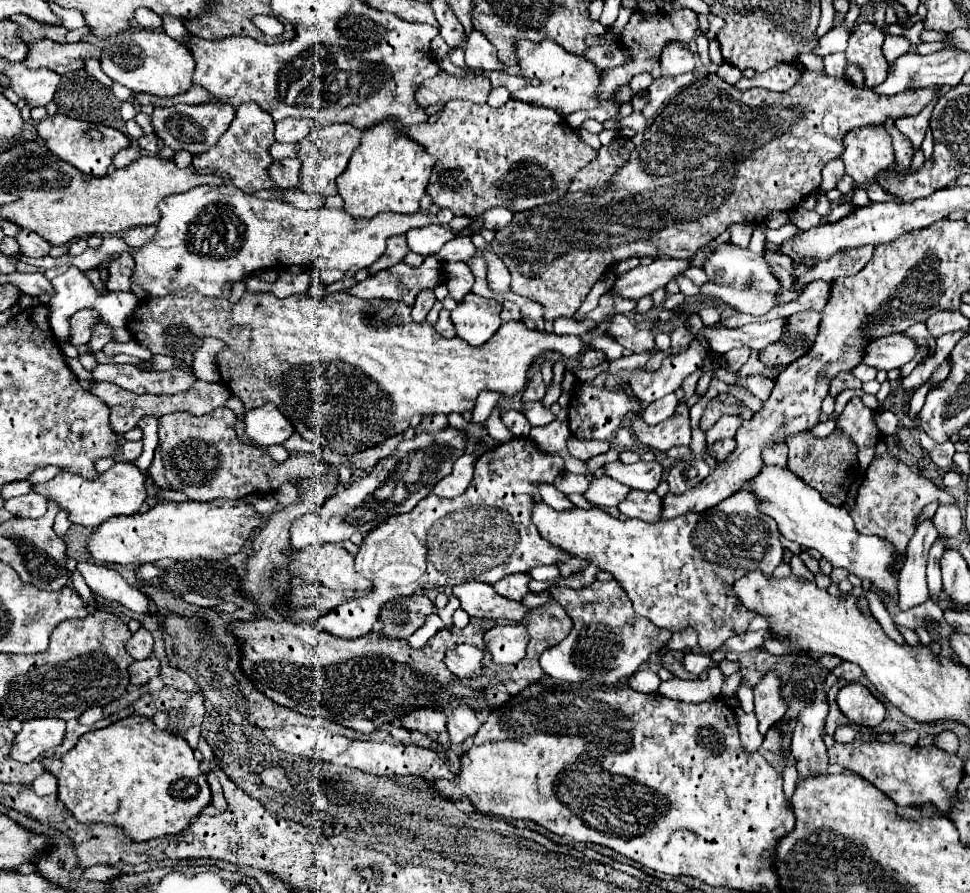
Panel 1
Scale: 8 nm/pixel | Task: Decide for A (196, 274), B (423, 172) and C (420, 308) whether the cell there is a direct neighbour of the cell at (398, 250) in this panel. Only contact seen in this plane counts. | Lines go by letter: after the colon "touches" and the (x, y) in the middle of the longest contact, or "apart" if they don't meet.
A: touches (385, 248)
B: apart
C: apart

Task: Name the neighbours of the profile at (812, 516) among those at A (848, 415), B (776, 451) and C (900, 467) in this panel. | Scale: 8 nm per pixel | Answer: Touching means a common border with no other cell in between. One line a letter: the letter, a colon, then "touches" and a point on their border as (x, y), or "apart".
A: apart
B: touches (774, 464)
C: touches (879, 538)

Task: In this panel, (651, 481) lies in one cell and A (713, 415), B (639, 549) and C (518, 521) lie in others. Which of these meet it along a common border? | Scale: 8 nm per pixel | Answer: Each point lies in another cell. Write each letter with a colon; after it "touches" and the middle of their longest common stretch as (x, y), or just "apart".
A: apart
B: apart
C: apart

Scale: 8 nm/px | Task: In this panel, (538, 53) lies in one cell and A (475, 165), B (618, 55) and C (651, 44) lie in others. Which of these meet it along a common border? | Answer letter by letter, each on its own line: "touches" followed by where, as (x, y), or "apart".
A: touches (540, 106)
B: touches (591, 62)
C: touches (596, 98)

